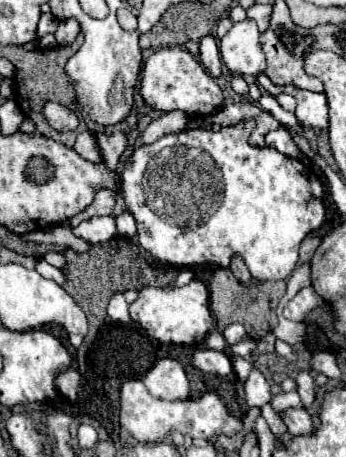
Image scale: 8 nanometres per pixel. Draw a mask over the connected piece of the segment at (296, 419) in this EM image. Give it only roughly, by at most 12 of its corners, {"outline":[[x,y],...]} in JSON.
{"outline":[[303,407],[281,413],[289,435],[313,431],[311,415]]}

